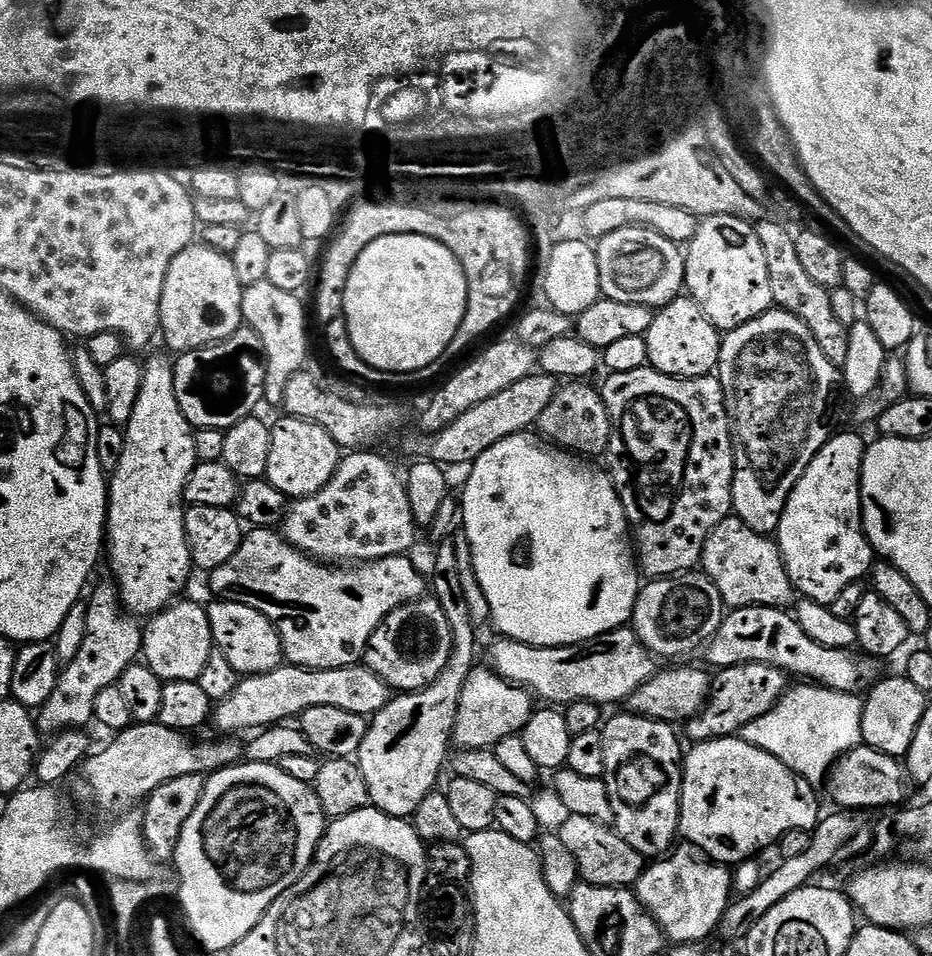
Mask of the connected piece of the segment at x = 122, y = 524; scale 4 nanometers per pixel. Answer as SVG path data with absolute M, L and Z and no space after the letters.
M152 356L142 364L144 377L142 378L142 390L138 390L138 402L134 402L134 414L130 414L130 422L124 428L124 449L122 450L122 462L118 462L118 466L110 474L108 480L108 522L106 525L106 564L112 567L111 579L114 581L117 592L120 593L120 602L131 615L137 618L151 618L157 612L164 611L169 604L173 603L181 595L180 591L188 584L188 579L194 573L194 565L192 555L190 554L190 546L186 542L186 530L184 529L184 513L186 505L184 502L184 491L186 490L186 482L190 478L190 474L195 470L198 463L194 454L194 438L193 427L188 423L187 418L182 414L182 410L178 406L178 398L174 394L174 374L172 373L174 364L170 359L164 356Z

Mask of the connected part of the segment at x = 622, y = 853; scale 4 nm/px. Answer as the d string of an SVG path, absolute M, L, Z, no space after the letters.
M568 816L558 829L562 846L572 855L579 879L598 888L627 888L640 879L642 858L611 827L590 822L590 818Z

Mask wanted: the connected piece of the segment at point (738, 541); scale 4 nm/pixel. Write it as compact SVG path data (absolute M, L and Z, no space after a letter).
M726 519L713 530L704 547L702 568L729 609L784 608L793 603L794 589L780 556L779 543L750 530L741 520Z

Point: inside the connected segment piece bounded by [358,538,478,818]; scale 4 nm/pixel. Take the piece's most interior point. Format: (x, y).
(401, 757)

